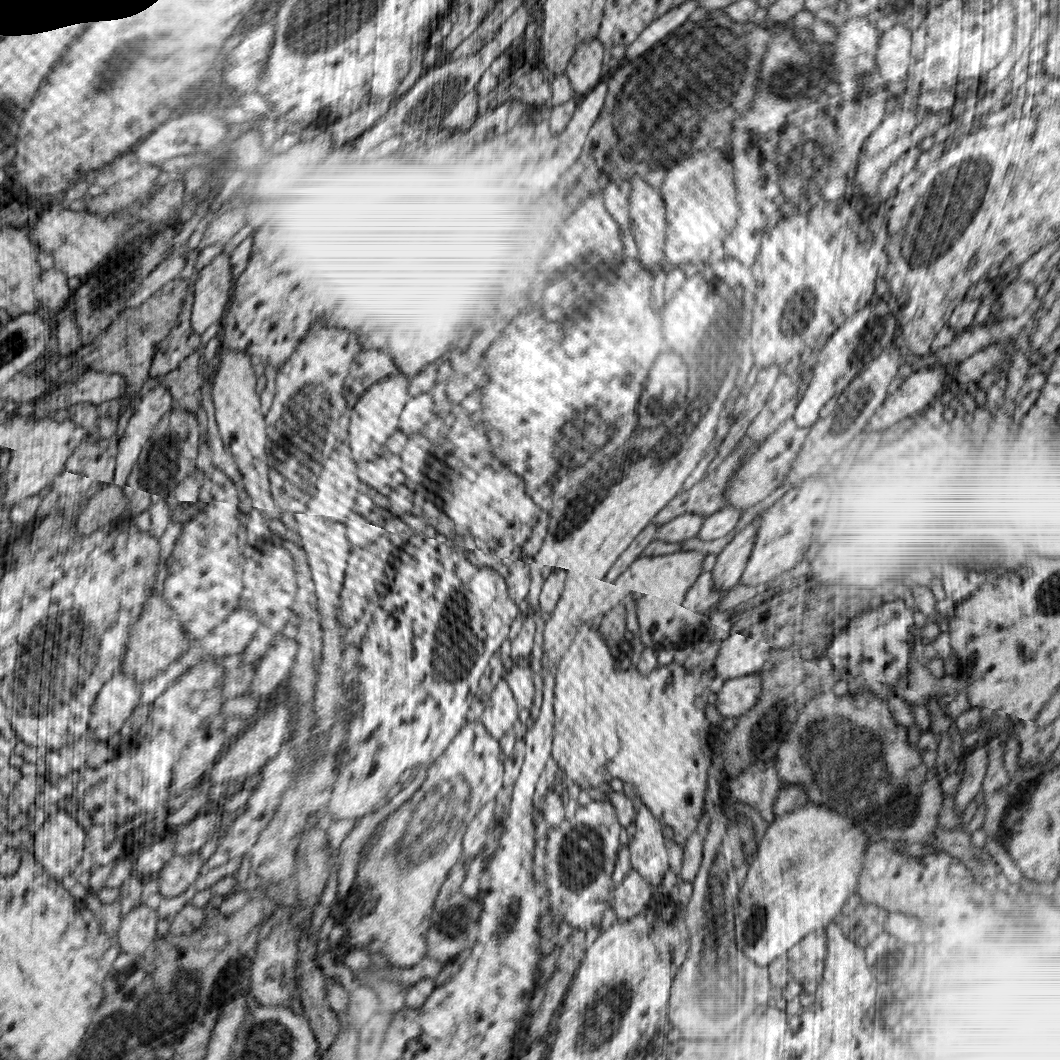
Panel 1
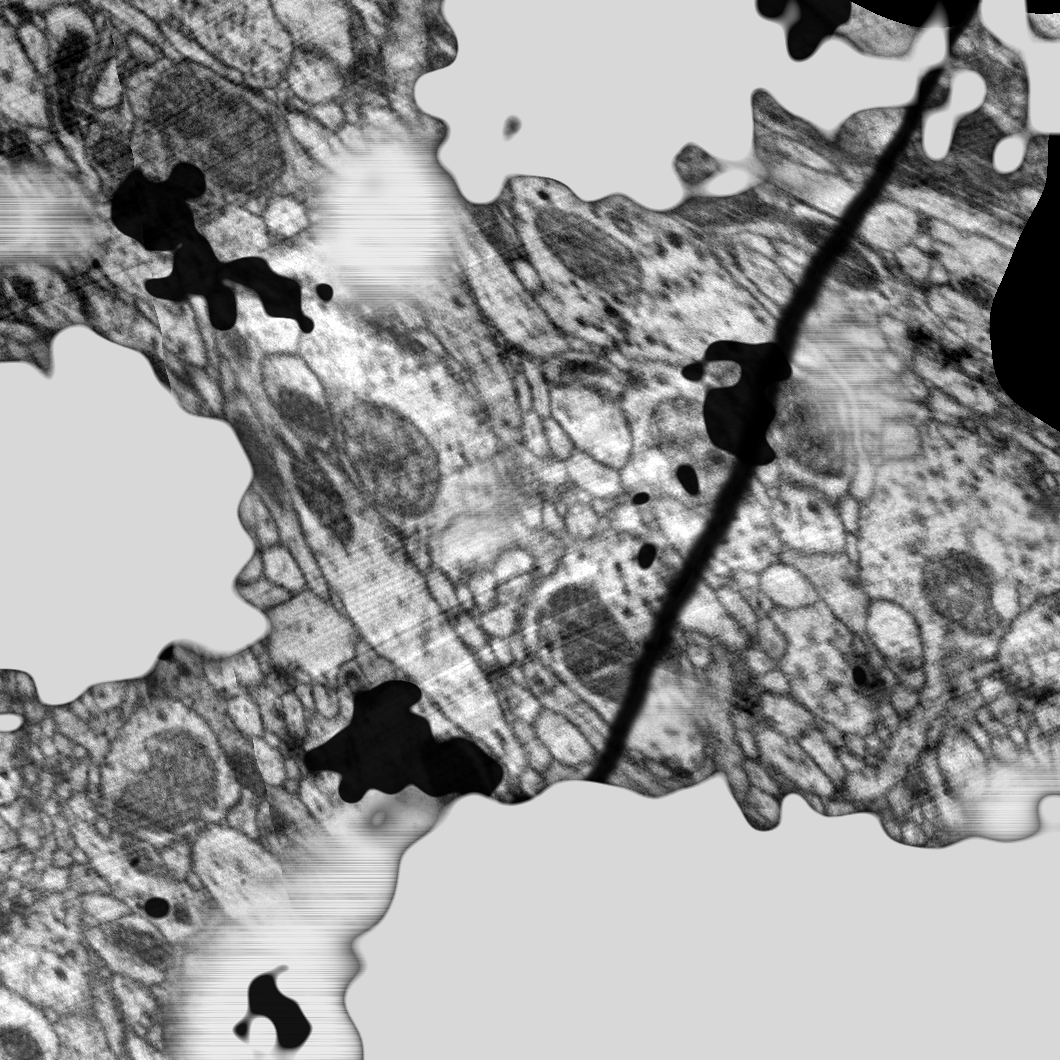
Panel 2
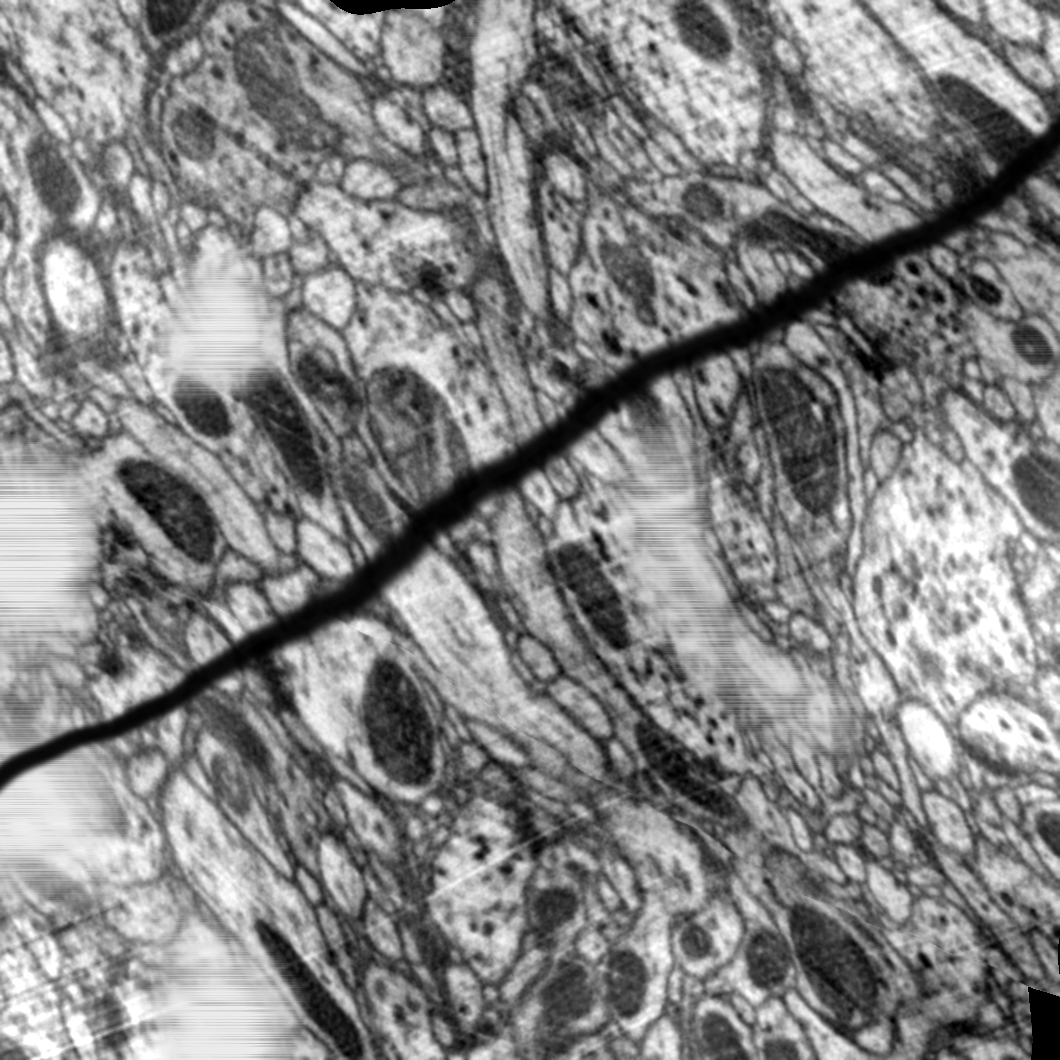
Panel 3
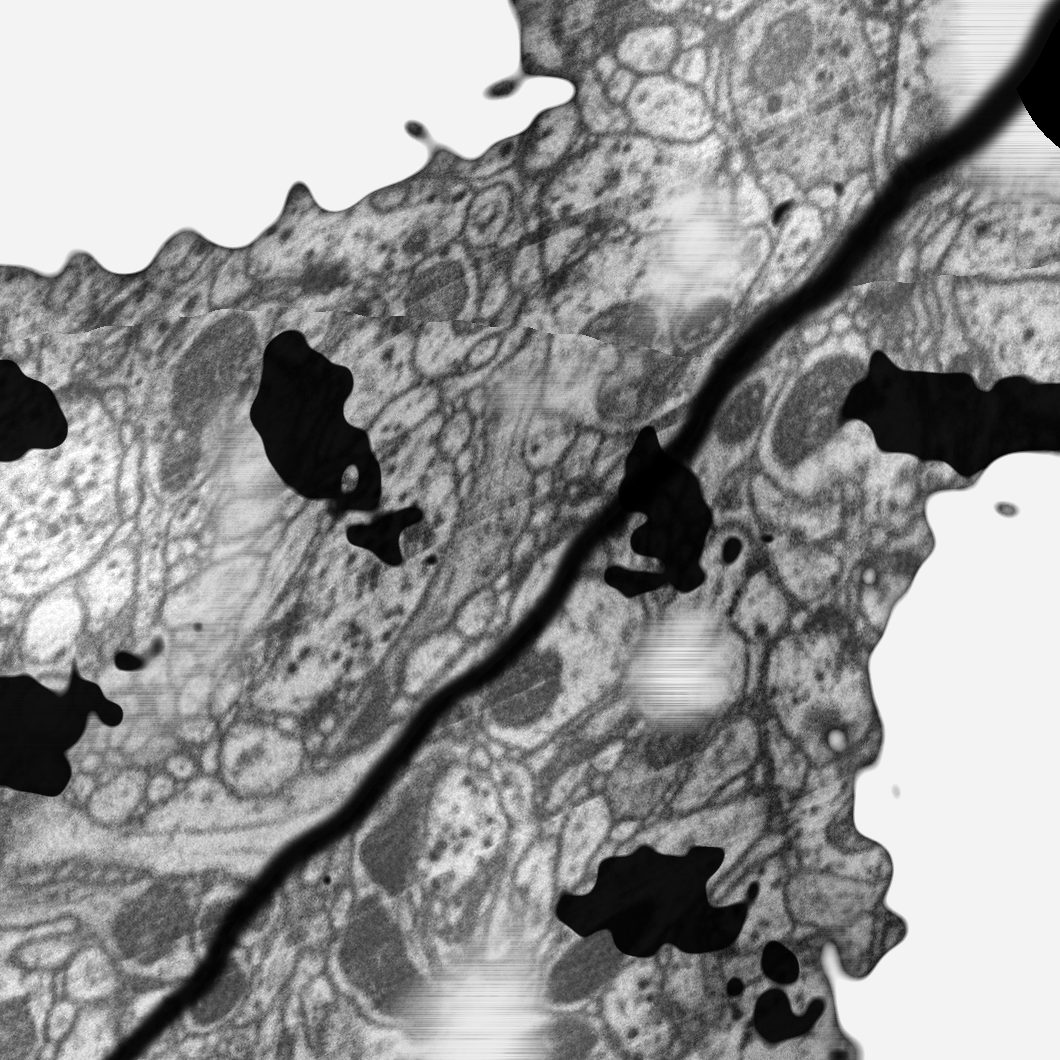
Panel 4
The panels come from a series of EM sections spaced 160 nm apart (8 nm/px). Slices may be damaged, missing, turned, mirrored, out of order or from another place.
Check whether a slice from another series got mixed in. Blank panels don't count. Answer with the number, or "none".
none

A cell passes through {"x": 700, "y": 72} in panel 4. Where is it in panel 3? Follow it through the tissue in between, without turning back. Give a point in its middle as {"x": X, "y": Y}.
{"x": 390, "y": 121}

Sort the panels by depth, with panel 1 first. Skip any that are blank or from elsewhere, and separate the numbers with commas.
1, 2, 3, 4

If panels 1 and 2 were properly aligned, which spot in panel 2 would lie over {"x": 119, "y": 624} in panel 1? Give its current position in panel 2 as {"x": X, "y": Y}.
{"x": 895, "y": 560}

